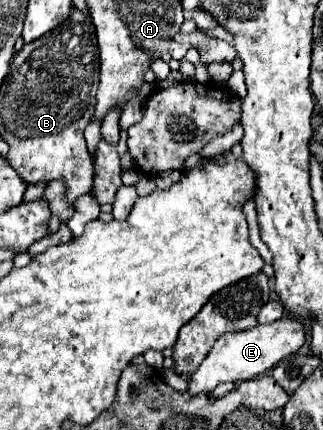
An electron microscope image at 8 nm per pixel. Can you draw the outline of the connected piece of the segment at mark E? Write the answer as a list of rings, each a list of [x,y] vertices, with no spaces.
[[[282,317],[276,323],[256,325],[254,329],[246,329],[240,333],[224,333],[218,337],[202,365],[196,373],[190,375],[188,381],[188,393],[210,393],[218,383],[232,381],[240,383],[246,379],[254,379],[266,371],[270,371],[278,361],[282,361],[286,355],[296,353],[306,341],[306,325],[292,317]]]

